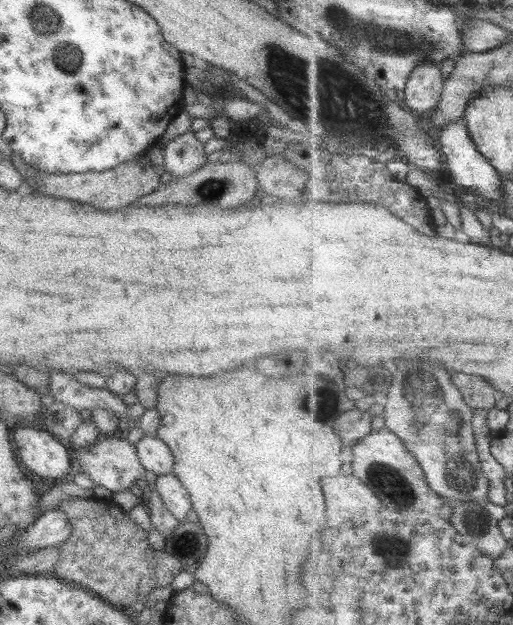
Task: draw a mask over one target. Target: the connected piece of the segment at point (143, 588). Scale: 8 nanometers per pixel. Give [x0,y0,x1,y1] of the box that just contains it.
[54,496,183,607]

